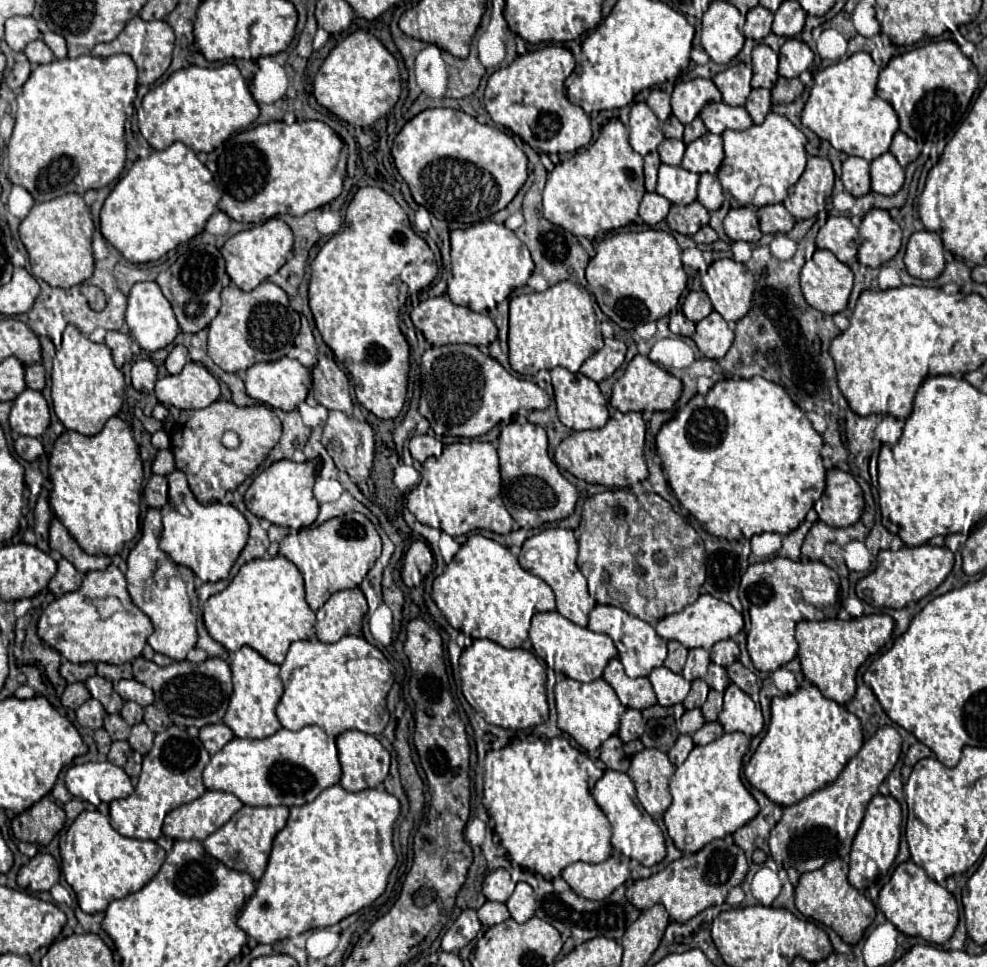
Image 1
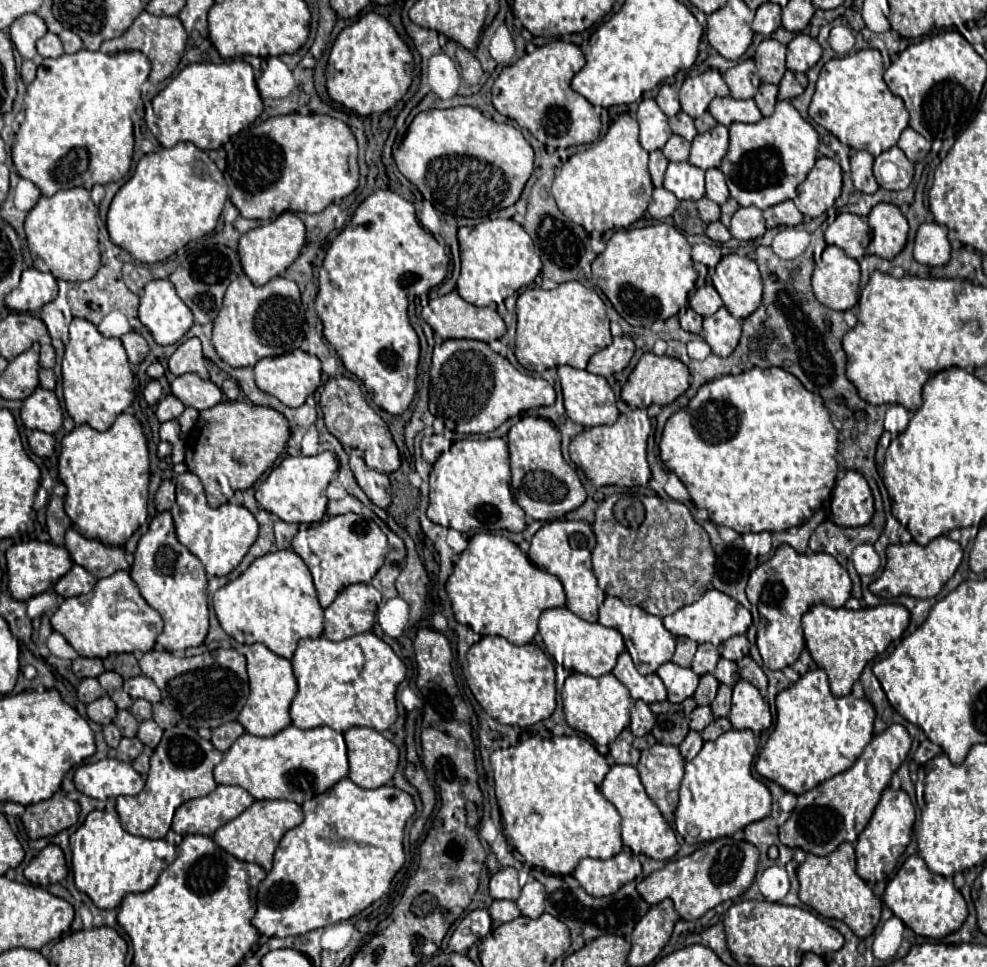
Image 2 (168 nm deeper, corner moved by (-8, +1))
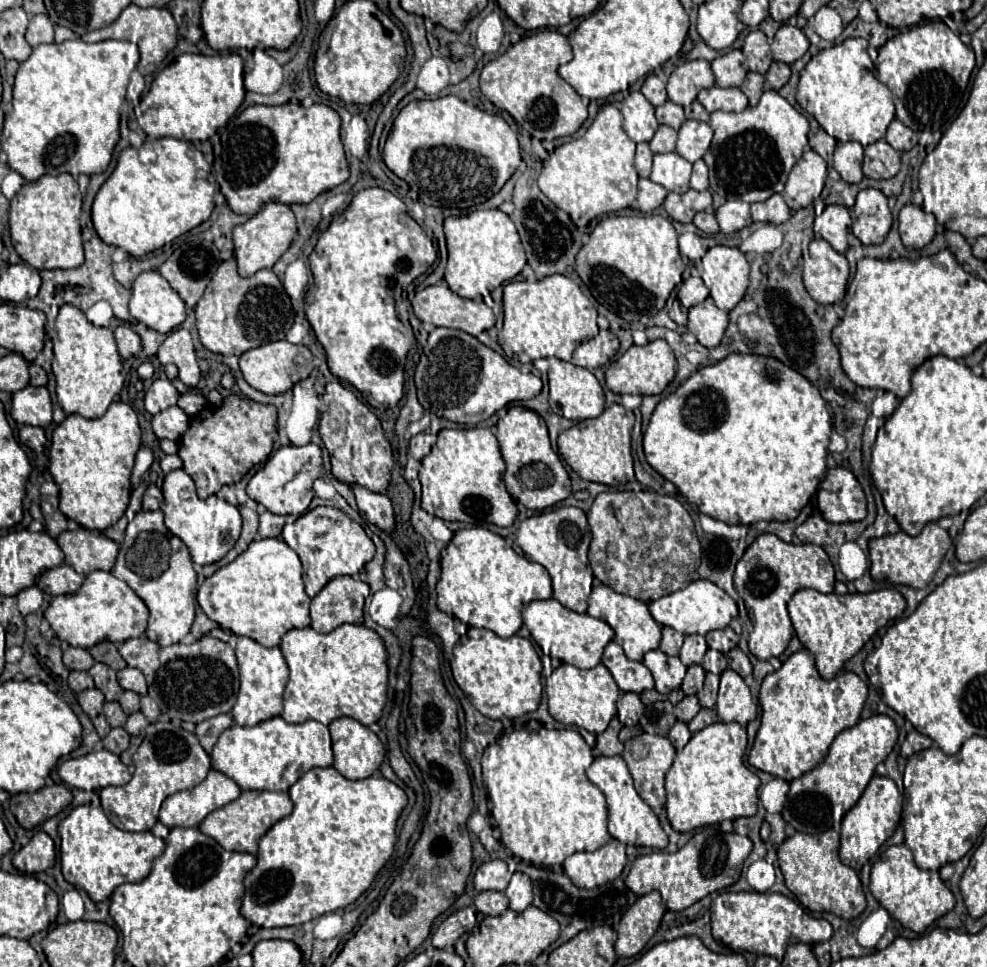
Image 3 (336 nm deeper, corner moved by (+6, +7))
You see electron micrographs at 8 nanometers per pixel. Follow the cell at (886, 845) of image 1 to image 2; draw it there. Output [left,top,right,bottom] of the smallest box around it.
[854,788,914,884]

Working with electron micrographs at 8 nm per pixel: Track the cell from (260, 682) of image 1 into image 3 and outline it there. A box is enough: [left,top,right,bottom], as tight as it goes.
[232,636,288,726]

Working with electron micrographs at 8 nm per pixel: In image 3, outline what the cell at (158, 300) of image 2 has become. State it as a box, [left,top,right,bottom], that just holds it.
[130,272,186,334]

